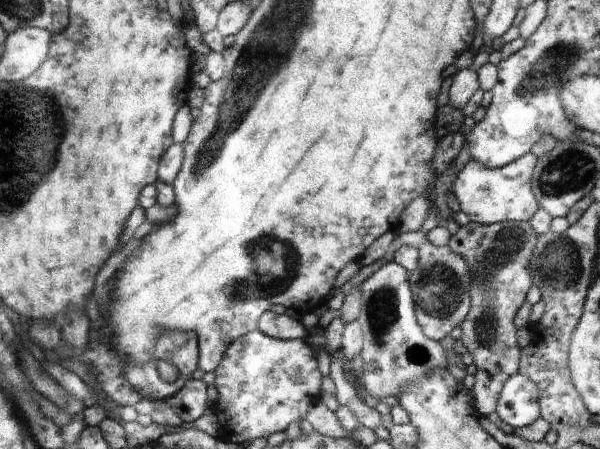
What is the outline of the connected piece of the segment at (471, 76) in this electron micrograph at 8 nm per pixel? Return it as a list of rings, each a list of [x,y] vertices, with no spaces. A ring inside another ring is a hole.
[[[466,67],[451,77],[449,86],[446,90],[446,101],[454,109],[464,109],[464,106],[470,100],[470,97],[480,87],[478,81],[478,70],[480,67]]]

